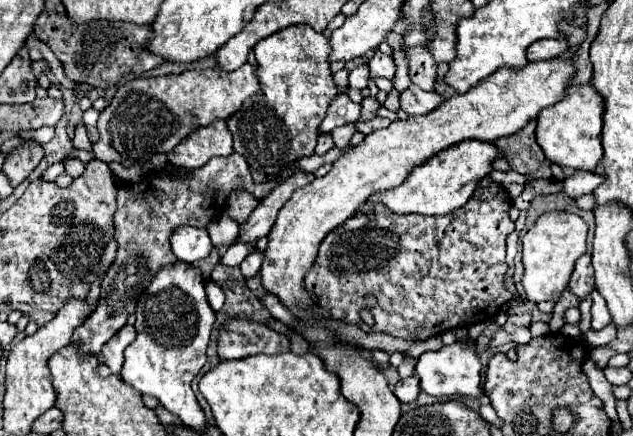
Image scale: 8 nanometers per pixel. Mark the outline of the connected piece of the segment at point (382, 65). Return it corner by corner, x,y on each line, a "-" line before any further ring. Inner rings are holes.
380,49
374,51
374,57
370,59
370,77
386,77
386,79
394,79
396,73
396,65
394,59
390,55
384,55

